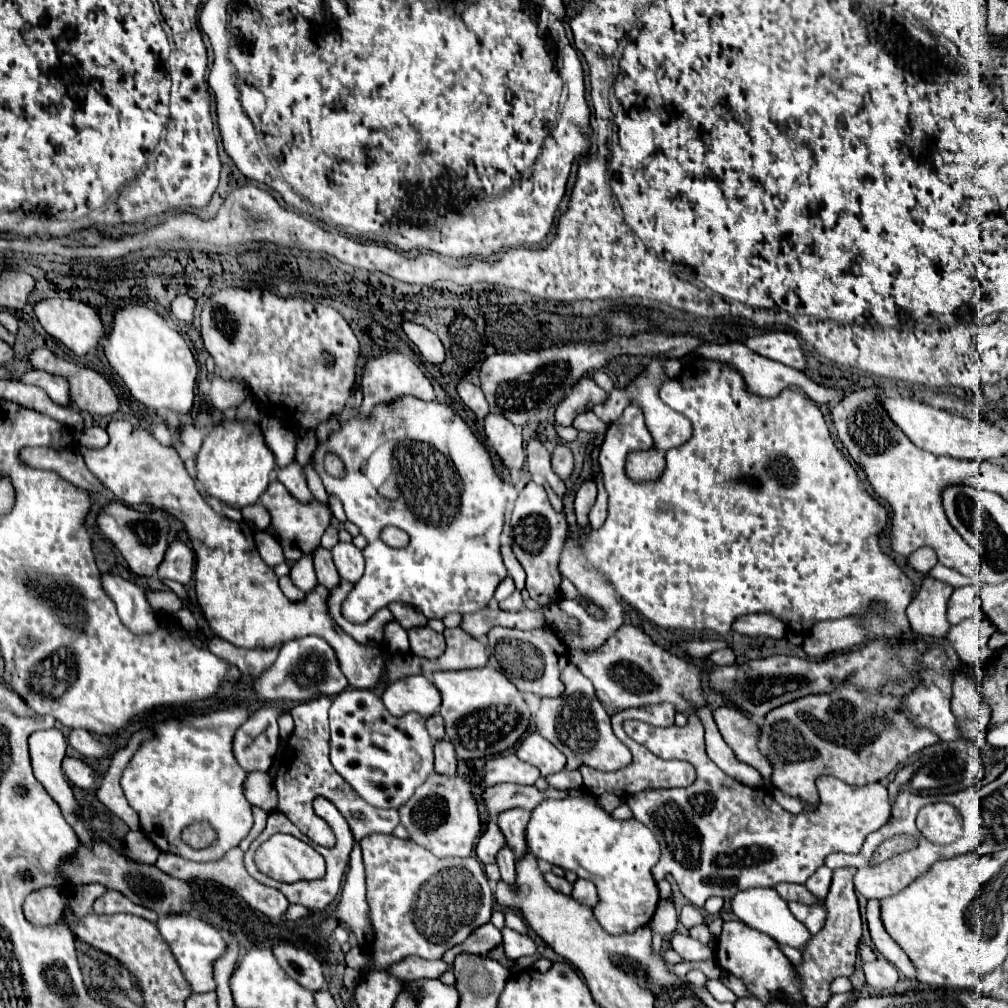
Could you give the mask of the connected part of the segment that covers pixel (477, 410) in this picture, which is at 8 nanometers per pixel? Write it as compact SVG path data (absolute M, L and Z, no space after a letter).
M460 380L456 390L458 390L458 396L462 398L462 402L476 414L476 418L484 420L484 416L488 414L488 402L484 398L482 388L478 388L466 380Z

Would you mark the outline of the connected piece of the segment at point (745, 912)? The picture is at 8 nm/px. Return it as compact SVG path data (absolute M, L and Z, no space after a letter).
M750 888L750 890L738 892L738 894L730 900L730 904L732 904L732 912L734 912L744 924L748 924L750 928L754 928L754 930L758 930L758 932L768 934L770 938L774 938L774 940L780 942L780 944L788 944L788 946L794 946L794 948L802 948L802 946L810 940L810 934L808 934L808 930L804 928L804 924L800 924L800 922L792 916L792 912L790 912L790 908L788 908L786 900L782 900L774 888Z

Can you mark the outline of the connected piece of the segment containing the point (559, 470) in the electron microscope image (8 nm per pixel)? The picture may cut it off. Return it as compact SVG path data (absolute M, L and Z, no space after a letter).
M556 446L556 448L554 448L552 468L554 468L554 472L556 472L562 480L568 480L568 478L570 478L572 468L574 468L574 458L572 458L570 448L566 448L566 446Z

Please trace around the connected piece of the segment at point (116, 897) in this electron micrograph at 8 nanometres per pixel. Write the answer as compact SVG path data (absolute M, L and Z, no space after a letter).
M108 889L108 892L104 896L106 898L97 898L93 904L93 910L96 914L126 913L146 918L150 922L158 920L158 914L154 914L154 912L142 908L142 906L136 906L136 904L128 902L128 898L122 896L120 892Z

